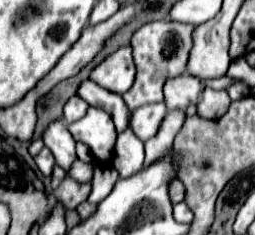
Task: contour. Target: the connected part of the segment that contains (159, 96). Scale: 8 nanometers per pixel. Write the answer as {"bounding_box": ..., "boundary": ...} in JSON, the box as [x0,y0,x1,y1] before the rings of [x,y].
{"bounding_box":[123,21,195,111],"boundary":[[[153,21],[133,33],[131,47],[133,47],[133,57],[135,57],[135,65],[137,65],[137,77],[135,77],[133,87],[127,93],[123,93],[123,101],[129,111],[149,105],[149,103],[163,101],[163,83],[185,71],[185,65],[189,59],[189,49],[191,49],[193,29],[195,29],[193,25],[185,25],[185,23]]]}

